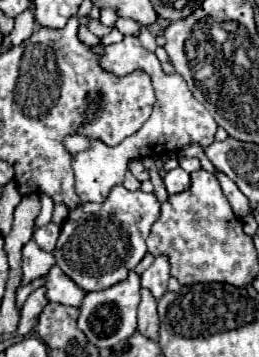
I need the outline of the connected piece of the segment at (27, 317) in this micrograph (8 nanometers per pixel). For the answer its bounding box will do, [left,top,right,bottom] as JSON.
[17,286,49,336]

